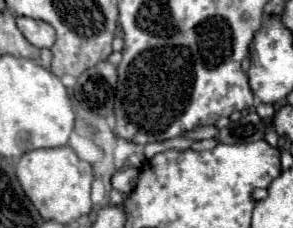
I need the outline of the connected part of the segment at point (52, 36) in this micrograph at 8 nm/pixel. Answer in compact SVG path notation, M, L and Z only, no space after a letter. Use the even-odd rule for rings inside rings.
M18 16L16 24L18 24L20 32L26 36L26 40L30 40L38 48L50 48L56 40L56 30L48 22Z

